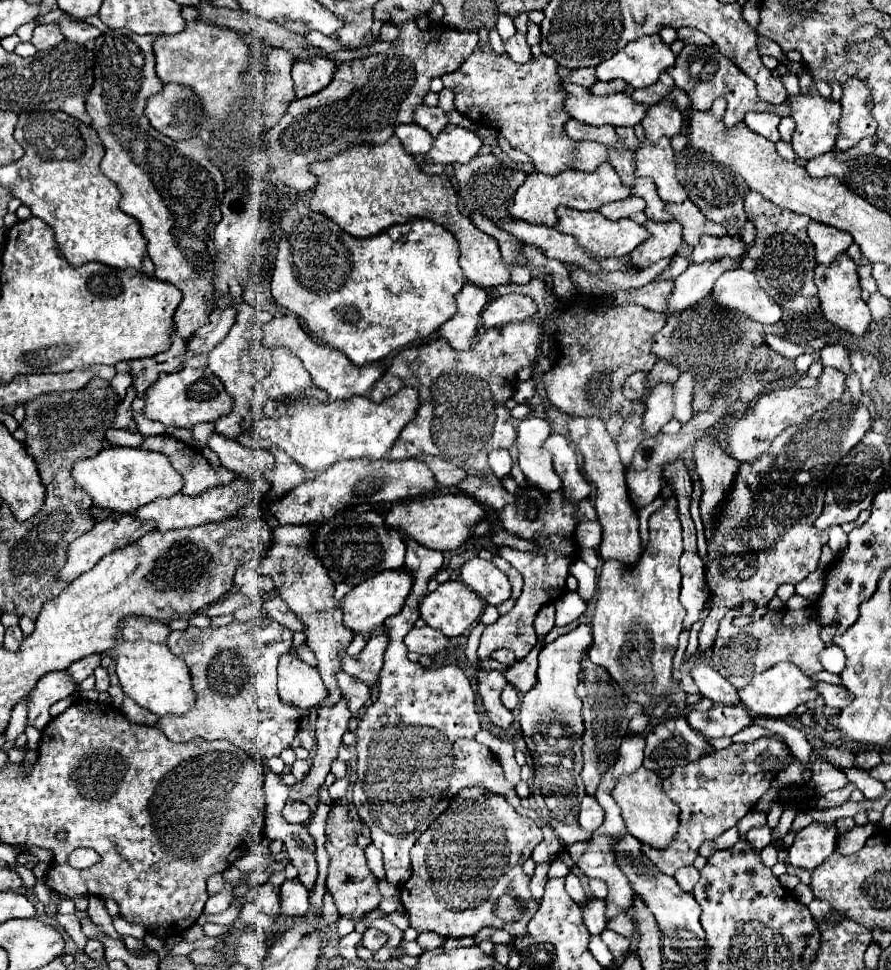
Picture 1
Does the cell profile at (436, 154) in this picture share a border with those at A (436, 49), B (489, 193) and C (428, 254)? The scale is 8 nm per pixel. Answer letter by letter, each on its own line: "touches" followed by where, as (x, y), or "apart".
A: apart
B: touches (467, 161)
C: apart

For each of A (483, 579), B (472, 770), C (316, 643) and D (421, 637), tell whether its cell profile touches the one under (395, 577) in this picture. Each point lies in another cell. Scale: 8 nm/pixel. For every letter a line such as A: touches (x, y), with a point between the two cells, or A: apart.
A: apart
B: touches (405, 599)
C: touches (342, 619)
D: apart

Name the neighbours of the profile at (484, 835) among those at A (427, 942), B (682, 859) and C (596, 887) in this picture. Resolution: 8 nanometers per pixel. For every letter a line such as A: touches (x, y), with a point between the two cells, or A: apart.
A: touches (433, 932)
B: apart
C: apart

